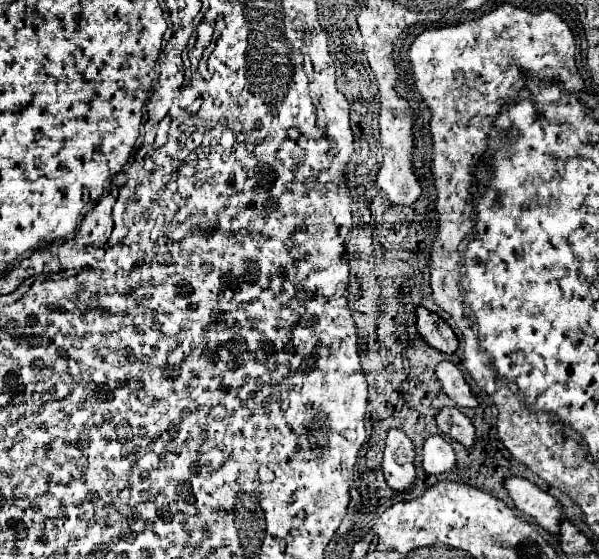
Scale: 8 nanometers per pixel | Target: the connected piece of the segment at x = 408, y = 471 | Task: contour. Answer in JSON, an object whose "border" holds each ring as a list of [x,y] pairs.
{"border":[[[390,430],[386,438],[386,450],[382,460],[382,470],[388,486],[396,492],[410,492],[416,482],[416,466],[414,466],[416,450],[412,440],[400,432]]]}

